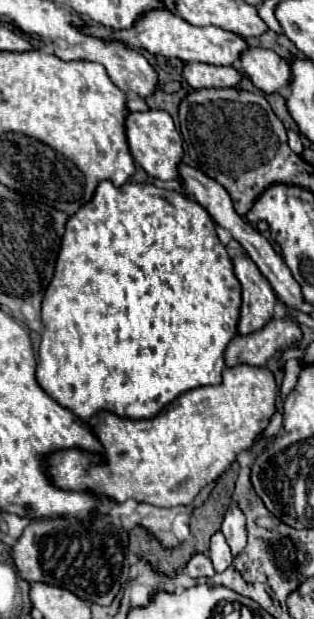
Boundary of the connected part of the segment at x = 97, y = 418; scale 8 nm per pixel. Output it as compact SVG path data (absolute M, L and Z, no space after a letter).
M236 365L224 369L224 379L220 385L198 387L182 393L154 419L132 421L132 419L120 419L118 415L108 411L100 411L88 421L88 425L94 427L96 437L104 445L106 451L104 459L102 455L90 455L80 449L58 451L46 459L48 475L52 477L56 487L74 489L74 491L94 491L118 503L124 503L126 499L138 499L160 507L190 505L202 487L218 479L226 471L226 467L236 461L236 457L242 451L252 449L256 437L266 429L272 415L276 413L276 395L278 395L276 379L268 367Z

